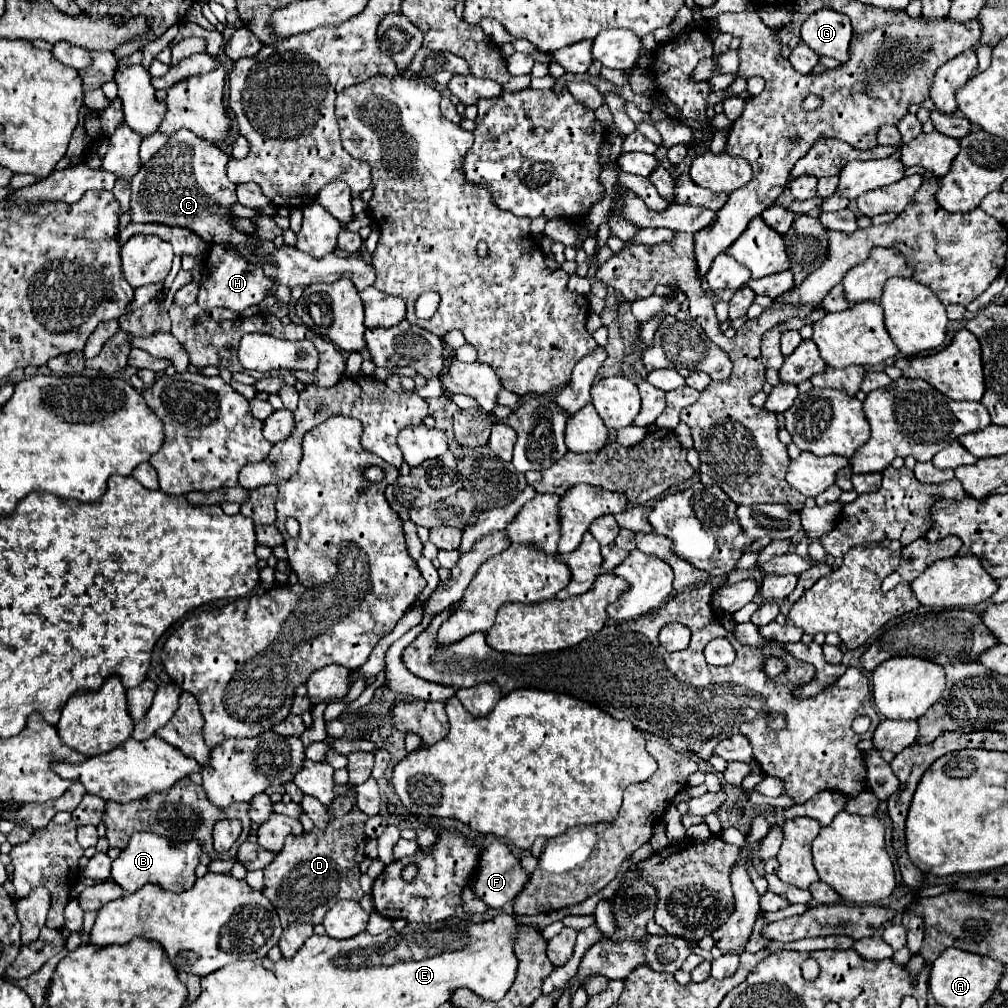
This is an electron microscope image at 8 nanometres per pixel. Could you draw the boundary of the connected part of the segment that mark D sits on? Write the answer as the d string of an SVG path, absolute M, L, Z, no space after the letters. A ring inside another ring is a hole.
M356 805L352 807L352 811L348 811L342 817L336 817L328 823L328 829L322 831L318 827L314 827L310 833L302 833L302 835L290 835L286 837L286 843L282 847L282 851L276 855L276 859L264 869L264 895L272 901L272 905L278 911L280 923L282 927L288 927L290 923L298 921L298 923L322 923L324 913L336 905L342 899L354 899L360 901L364 891L360 887L360 863L366 857L364 847L366 847L366 823L368 815L362 813Z

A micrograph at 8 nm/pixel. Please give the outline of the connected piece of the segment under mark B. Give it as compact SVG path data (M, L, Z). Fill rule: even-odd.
M150 831L132 835L128 847L112 863L112 879L128 893L138 891L146 883L164 885L164 889L190 889L196 883L196 867L200 865L202 847L198 841L172 841Z

